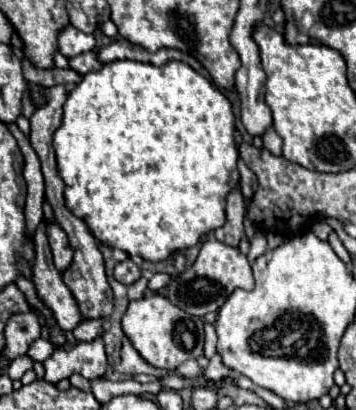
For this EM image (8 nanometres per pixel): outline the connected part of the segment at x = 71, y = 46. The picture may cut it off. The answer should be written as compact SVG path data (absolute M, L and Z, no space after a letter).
M68 26L68 28L64 28L60 32L58 48L60 48L62 56L74 58L74 56L78 56L82 52L94 50L94 36L92 34L84 34L84 32L76 30L74 26Z

